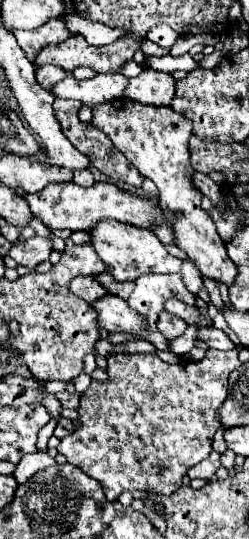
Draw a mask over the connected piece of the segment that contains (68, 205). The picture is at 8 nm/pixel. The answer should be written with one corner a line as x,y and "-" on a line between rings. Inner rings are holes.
63,182
43,188
41,192
27,194
25,200
31,206
31,212
51,230
67,228
67,230
91,230
101,220
119,220
127,222
139,228
151,228
155,224
171,224
171,214
163,214
159,210
159,202
153,198
139,198
135,194
129,194
115,184
109,182
97,182
89,188
75,186
75,182

